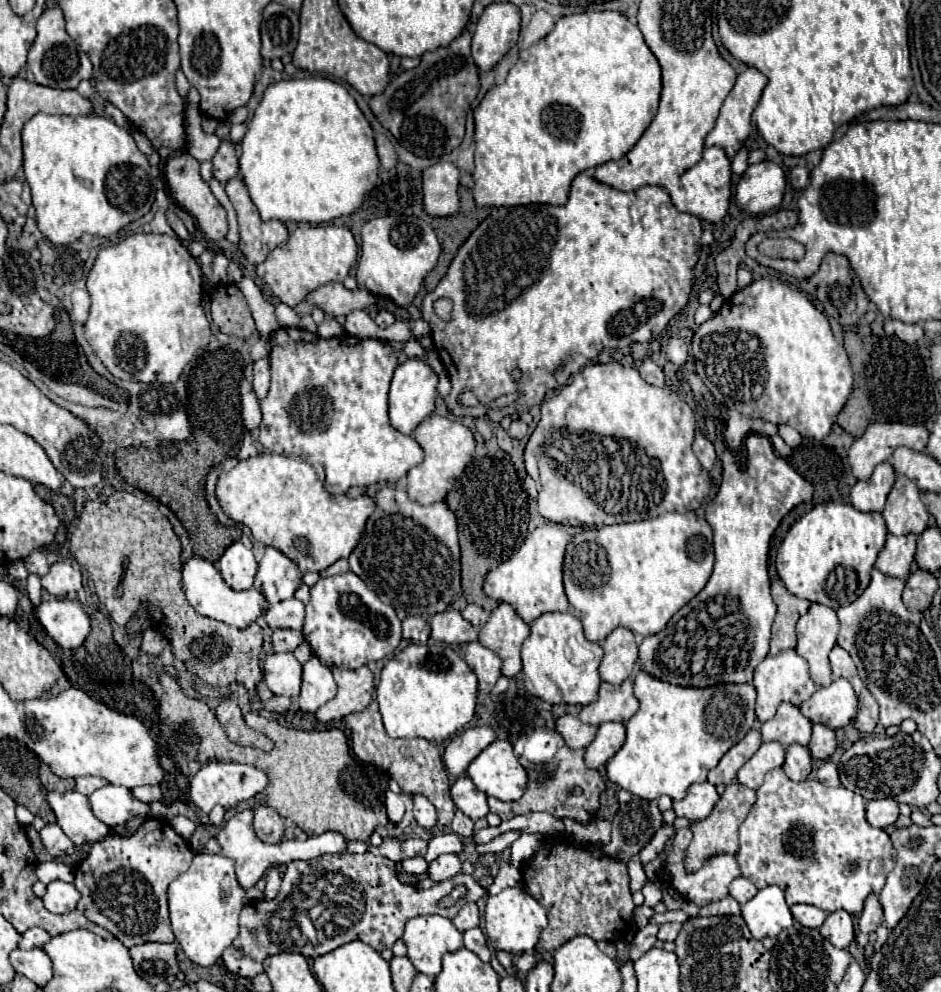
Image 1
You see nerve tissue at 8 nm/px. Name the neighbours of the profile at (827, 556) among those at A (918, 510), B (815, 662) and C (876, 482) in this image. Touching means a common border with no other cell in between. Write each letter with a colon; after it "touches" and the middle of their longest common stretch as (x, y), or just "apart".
A: touches (885, 522)
B: touches (824, 605)
C: touches (863, 511)

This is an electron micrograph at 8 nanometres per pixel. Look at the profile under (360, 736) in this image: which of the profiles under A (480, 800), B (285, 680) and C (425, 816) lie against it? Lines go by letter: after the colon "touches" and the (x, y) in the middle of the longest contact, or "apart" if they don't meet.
A: touches (451, 797)
B: apart
C: touches (432, 805)

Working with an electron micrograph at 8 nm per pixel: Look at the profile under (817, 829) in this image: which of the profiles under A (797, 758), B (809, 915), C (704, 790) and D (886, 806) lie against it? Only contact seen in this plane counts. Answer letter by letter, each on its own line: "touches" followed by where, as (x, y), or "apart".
A: touches (792, 779)
B: touches (811, 904)
C: apart
D: touches (868, 821)

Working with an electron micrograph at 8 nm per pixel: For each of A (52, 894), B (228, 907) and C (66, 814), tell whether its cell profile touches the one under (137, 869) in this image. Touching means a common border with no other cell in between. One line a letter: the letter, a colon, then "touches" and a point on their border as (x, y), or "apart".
A: touches (79, 892)
B: touches (167, 898)
C: touches (102, 838)

